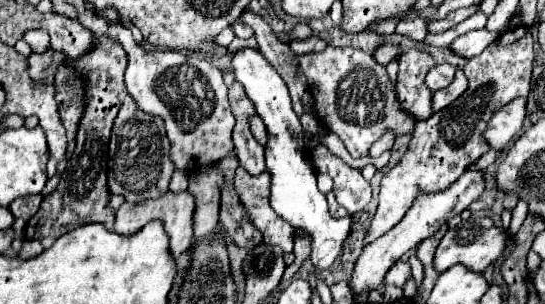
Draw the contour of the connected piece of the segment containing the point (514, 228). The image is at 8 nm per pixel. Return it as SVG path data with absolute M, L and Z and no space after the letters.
M519 200L516 207L512 211L512 219L508 229L508 232L512 237L515 236L515 234L522 226L524 220L526 219L527 214L528 204L523 200Z

